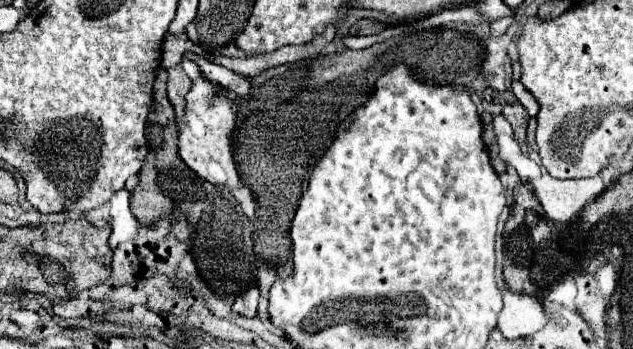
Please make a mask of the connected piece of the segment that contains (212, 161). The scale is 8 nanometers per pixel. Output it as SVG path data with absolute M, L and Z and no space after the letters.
M182 61L184 73L194 81L194 87L188 95L188 105L186 105L186 115L182 117L180 125L180 141L178 141L178 151L182 161L204 181L212 185L224 185L226 189L236 189L236 183L242 183L234 157L232 157L232 131L236 127L236 111L234 111L234 99L226 95L220 85L210 83L202 77L198 71L198 65L194 61Z

